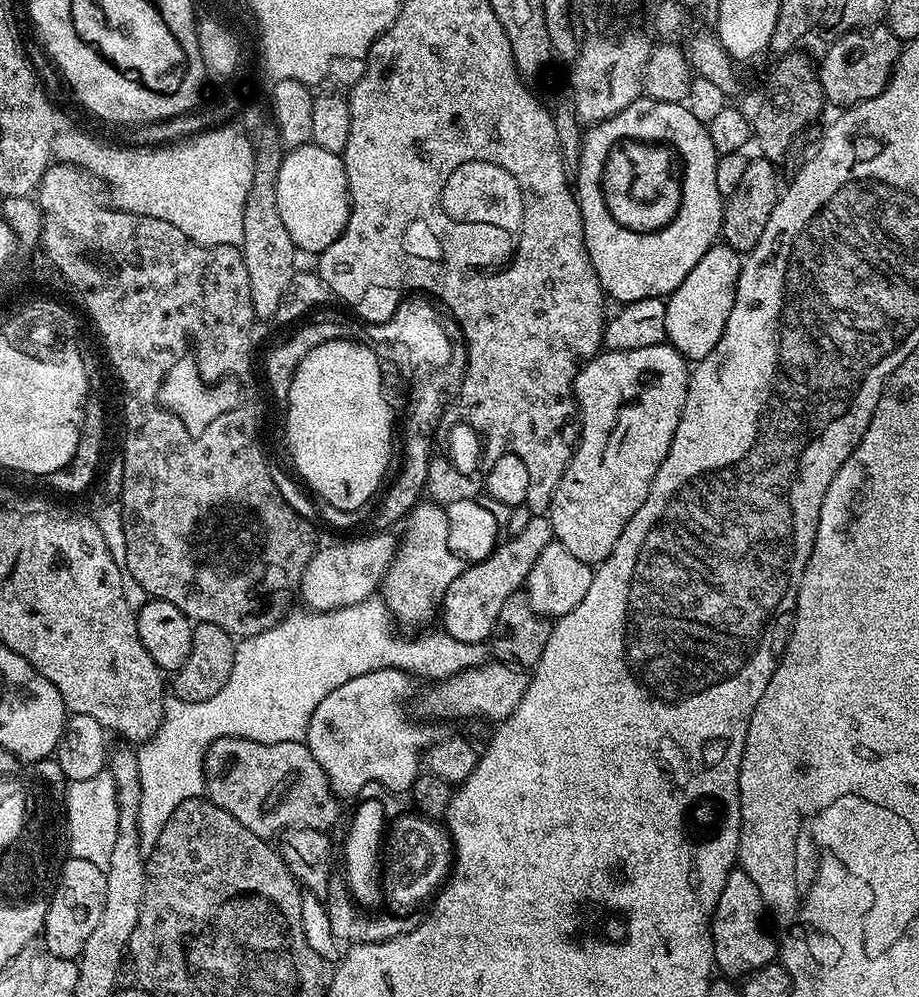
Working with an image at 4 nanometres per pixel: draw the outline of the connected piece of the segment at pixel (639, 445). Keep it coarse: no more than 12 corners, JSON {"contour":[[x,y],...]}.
{"contour":[[604,350],[546,519],[599,566],[670,450],[689,361]]}

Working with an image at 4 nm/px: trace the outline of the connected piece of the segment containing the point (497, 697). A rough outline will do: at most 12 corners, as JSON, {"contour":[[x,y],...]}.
{"contour":[[493,661],[433,683],[440,718],[505,720],[529,673]]}

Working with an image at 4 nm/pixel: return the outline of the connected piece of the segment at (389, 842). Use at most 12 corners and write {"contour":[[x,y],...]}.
{"contour":[[400,816],[382,845],[387,903],[427,901],[452,841],[435,819]]}

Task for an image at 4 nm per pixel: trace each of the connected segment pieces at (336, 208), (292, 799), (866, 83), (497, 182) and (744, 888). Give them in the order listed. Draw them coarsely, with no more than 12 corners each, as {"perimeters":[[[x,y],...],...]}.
{"perimeters":[[[310,143],[283,153],[278,214],[301,253],[348,221],[344,161]],[[218,738],[207,799],[265,838],[341,801],[307,743]],[[881,22],[835,37],[818,71],[829,105],[888,84],[902,41]],[[485,160],[448,176],[440,201],[455,221],[502,231],[515,251],[518,182]],[[744,869],[712,915],[715,967],[744,978],[778,956],[764,899]]]}

